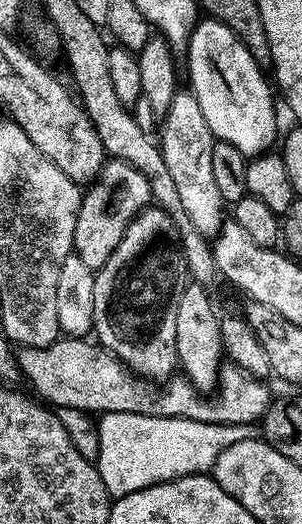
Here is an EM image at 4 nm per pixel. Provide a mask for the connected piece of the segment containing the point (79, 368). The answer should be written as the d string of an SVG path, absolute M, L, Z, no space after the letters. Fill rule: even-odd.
M59 337L56 342L51 343L48 347L18 347L16 351L16 358L21 374L30 381L31 385L38 390L37 396L44 400L47 404L53 405L55 408L63 409L67 407L70 411L98 411L97 413L105 413L107 411L115 411L116 413L140 413L141 415L155 415L156 417L176 417L177 419L191 419L192 421L204 421L205 423L223 423L224 425L244 425L249 423L251 425L257 424L258 419L261 420L266 412L272 406L272 398L270 399L270 391L265 387L263 380L257 375L253 375L248 369L239 367L237 365L226 365L222 368L222 374L219 378L218 385L213 394L209 395L198 390L193 383L186 377L171 377L165 380L164 385L161 382L152 379L143 379L136 375L113 351L99 345L97 342L91 341L86 337Z

